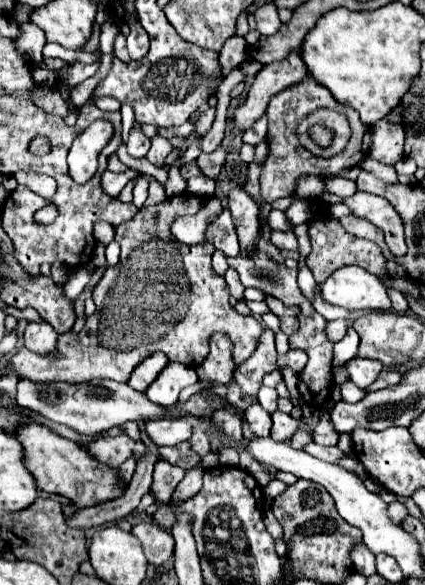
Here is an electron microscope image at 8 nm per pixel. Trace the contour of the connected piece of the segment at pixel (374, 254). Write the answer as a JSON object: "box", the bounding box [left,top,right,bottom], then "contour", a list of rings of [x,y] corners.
{"box":[307,201,387,283],"contour":[[[311,201],[309,203],[309,211],[311,211],[311,217],[307,221],[309,225],[309,235],[311,235],[311,245],[313,245],[313,251],[311,255],[307,257],[307,267],[313,271],[313,277],[317,283],[323,283],[333,271],[345,267],[345,265],[357,265],[357,267],[363,267],[365,271],[377,275],[377,277],[387,277],[387,259],[383,257],[381,249],[373,243],[373,241],[365,241],[365,239],[357,239],[353,235],[349,235],[339,219],[333,219],[333,217],[325,217],[325,207],[321,201]]]}

